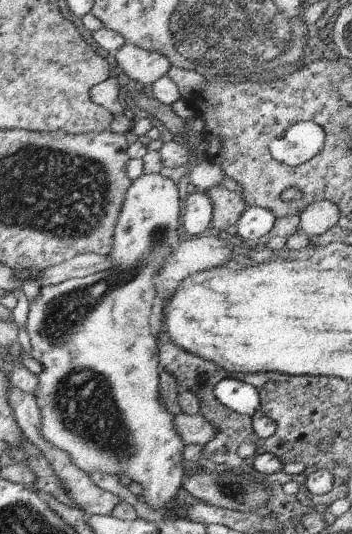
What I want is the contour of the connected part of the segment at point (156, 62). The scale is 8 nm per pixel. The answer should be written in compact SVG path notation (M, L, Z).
M128 41L113 55L116 65L122 69L122 77L144 86L158 81L173 67L162 53L144 50Z

